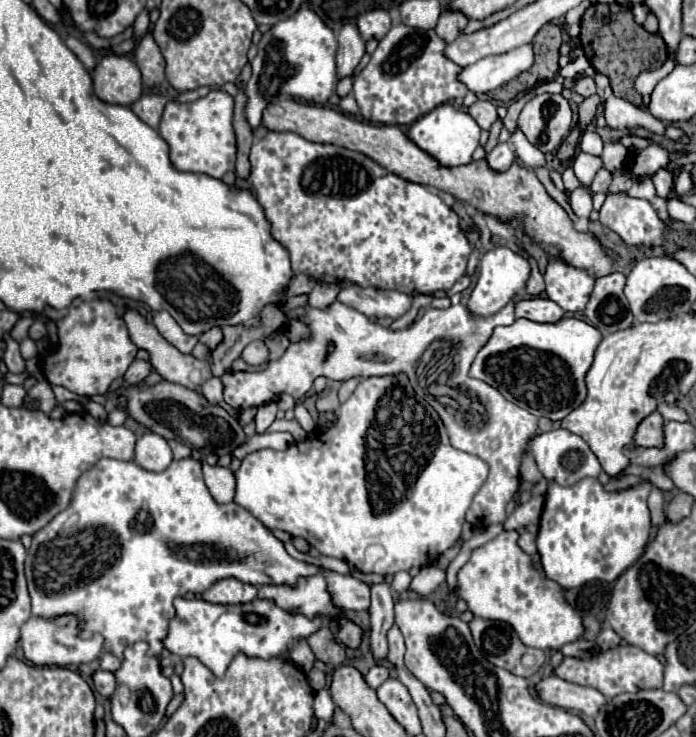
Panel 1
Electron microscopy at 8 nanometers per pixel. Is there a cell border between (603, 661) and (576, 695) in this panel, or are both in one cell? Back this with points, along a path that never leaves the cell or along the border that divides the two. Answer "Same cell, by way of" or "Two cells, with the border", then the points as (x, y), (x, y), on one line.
Two cells, with the border (555, 675), (558, 675), (562, 680), (567, 680), (580, 686), (596, 688), (596, 690), (605, 694), (609, 699)

